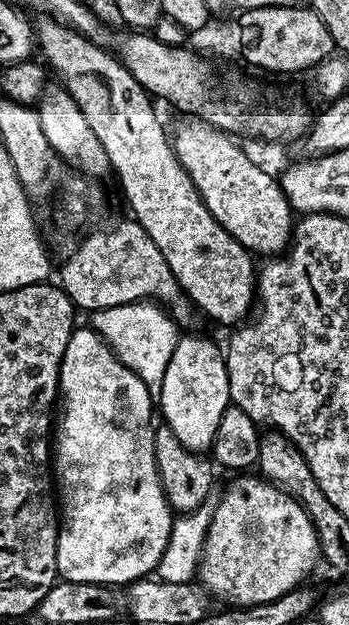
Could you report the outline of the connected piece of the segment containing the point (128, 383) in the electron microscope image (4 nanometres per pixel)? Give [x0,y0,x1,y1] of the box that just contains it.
[52,327,175,587]

